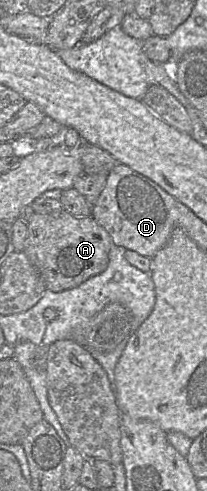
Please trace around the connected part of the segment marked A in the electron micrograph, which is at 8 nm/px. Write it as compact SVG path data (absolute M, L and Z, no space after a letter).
M61 209L49 214L33 213L27 223L28 231L23 252L39 272L45 287L61 292L79 286L88 278L102 273L109 263L109 251L113 246L109 233L92 216L75 217Z

